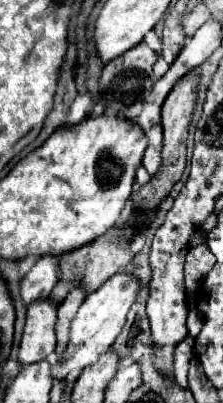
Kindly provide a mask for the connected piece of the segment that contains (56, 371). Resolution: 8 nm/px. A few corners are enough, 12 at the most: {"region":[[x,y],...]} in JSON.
{"region":[[118,272],[86,296],[50,370],[76,380],[110,350],[140,282]]}

